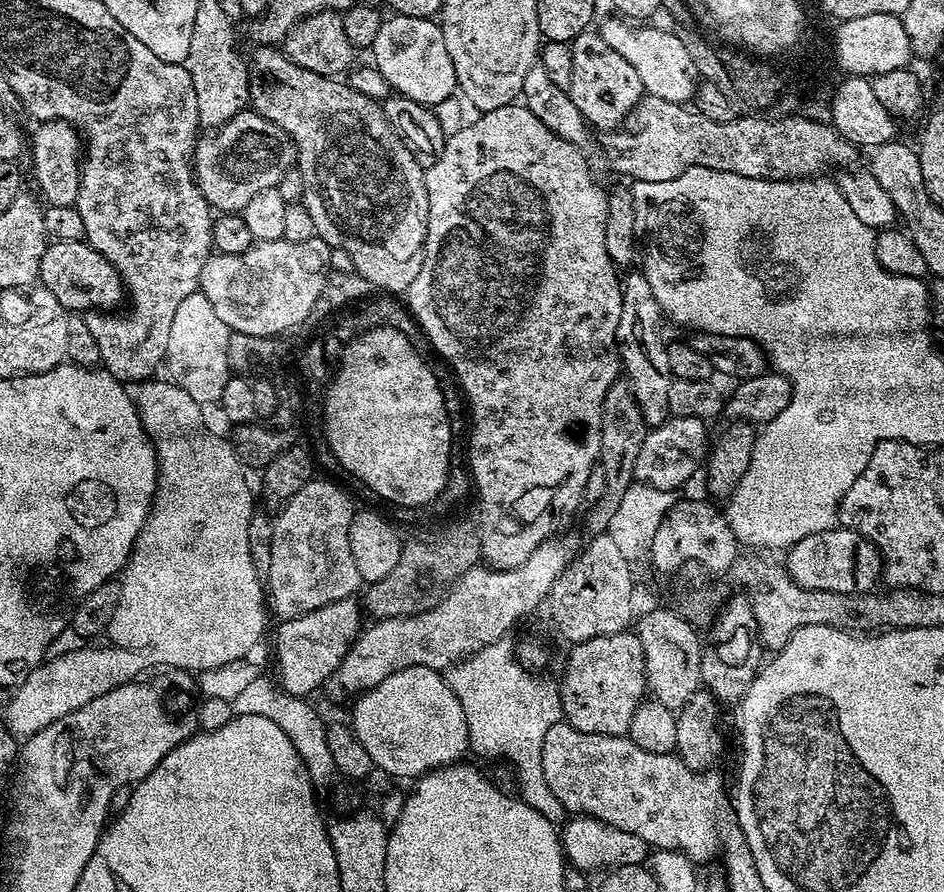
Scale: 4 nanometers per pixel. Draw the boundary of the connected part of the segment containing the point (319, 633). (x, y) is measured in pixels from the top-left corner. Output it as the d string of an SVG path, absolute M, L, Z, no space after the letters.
M349 598L289 620L280 620L276 644L274 642L274 664L280 667L279 687L288 695L301 698L311 697L315 688L323 689L361 635L360 612L362 616L361 605Z

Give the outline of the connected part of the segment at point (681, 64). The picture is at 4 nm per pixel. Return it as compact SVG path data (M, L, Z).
M612 14L609 20L602 20L598 24L601 38L610 42L610 46L614 46L614 50L618 50L618 54L622 54L622 58L626 58L634 70L638 70L638 78L642 78L645 93L683 105L695 97L701 76L689 51L667 27L635 28L632 25L635 23L616 14Z

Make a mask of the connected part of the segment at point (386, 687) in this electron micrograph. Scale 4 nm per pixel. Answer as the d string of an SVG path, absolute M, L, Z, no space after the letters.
M407 668L398 674L390 674L390 678L386 678L386 682L382 682L376 688L371 688L370 691L355 697L353 704L356 704L352 708L352 720L350 719L353 734L358 738L358 742L362 742L366 754L370 754L373 765L377 769L388 772L392 778L397 778L397 776L412 776L411 778L427 776L429 772L435 772L438 768L449 768L451 764L461 763L469 755L467 722L462 712L462 705L458 702L458 698L455 697L454 690L451 689L447 679L437 669Z

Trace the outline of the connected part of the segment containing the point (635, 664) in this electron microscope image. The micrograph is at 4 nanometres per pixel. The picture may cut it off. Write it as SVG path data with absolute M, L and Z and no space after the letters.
M635 631L619 632L575 645L568 656L564 677L558 680L563 719L579 732L628 736L634 714L648 692L646 658Z

